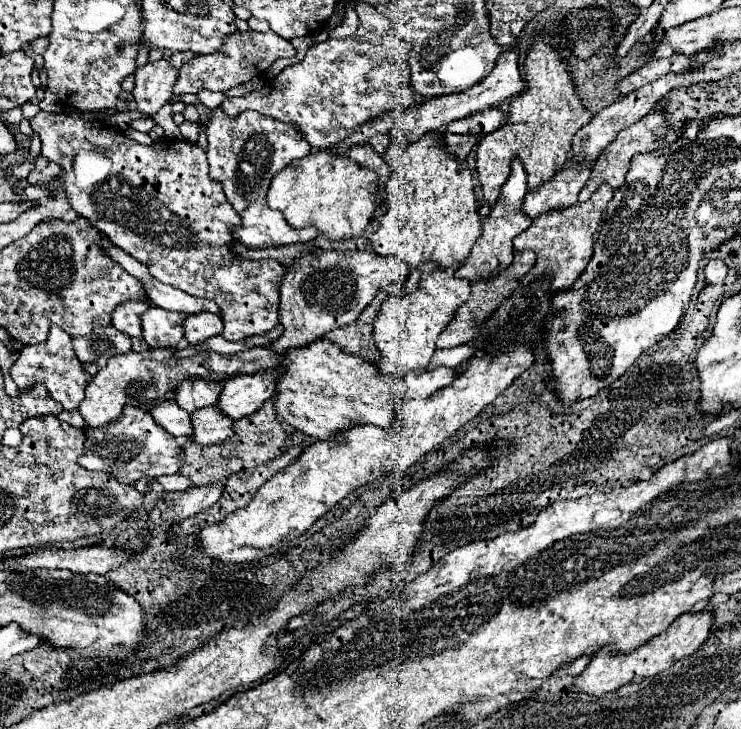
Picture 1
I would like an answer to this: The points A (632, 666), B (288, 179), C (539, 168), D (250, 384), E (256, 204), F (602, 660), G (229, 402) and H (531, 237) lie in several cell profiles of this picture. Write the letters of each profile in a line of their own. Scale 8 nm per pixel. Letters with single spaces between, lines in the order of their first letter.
A F
B
C
D G
E
H

